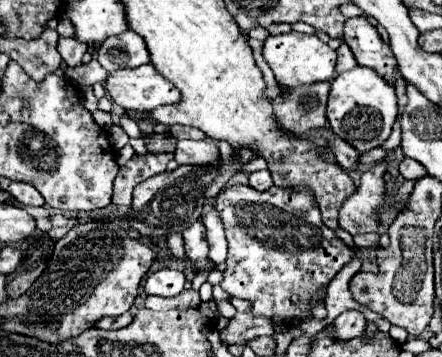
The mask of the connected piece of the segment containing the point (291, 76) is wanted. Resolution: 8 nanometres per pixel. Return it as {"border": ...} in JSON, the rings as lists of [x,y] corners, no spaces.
{"border":[[[291,30],[289,34],[269,36],[263,44],[263,56],[267,64],[271,66],[277,82],[287,88],[327,82],[335,76],[335,58],[337,58],[335,50],[329,48],[325,42],[321,42],[315,34],[301,34],[301,32]]]}

